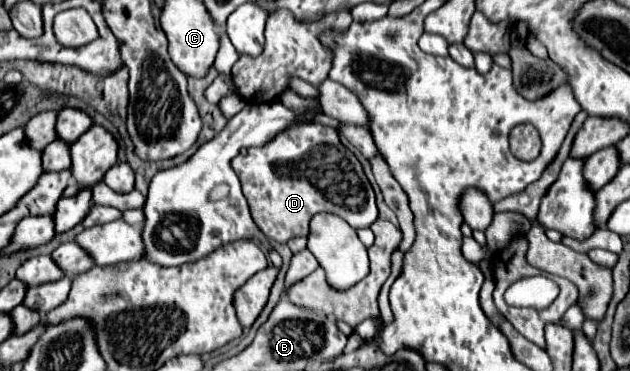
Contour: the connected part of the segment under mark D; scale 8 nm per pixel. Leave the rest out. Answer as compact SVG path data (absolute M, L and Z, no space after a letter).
M299 123L277 135L277 139L269 141L263 147L249 147L247 155L237 155L231 161L233 171L237 173L243 195L247 197L251 217L257 227L269 237L279 243L287 243L293 237L307 237L309 235L309 221L315 213L327 211L343 217L353 229L369 227L377 219L377 205L375 193L369 179L363 173L361 163L357 157L339 141L339 133L331 127L321 123Z

